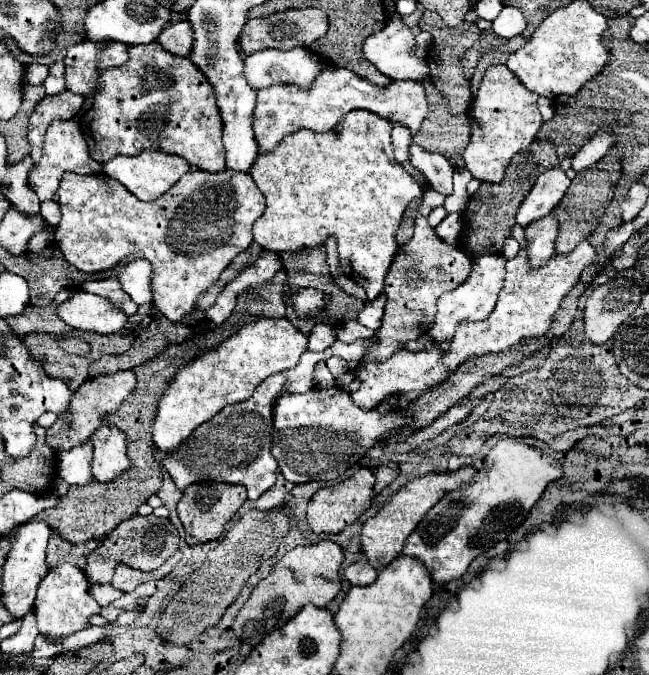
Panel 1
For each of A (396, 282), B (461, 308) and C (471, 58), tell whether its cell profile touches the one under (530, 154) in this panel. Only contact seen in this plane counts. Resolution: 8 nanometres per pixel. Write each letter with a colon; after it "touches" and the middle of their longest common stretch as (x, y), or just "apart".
A: touches (465, 253)
B: touches (487, 252)
C: apart

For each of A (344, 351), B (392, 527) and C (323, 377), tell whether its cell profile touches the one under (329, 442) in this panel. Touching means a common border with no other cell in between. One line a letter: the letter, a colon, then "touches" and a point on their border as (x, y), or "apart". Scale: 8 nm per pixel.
A: touches (273, 424)
B: apart
C: touches (324, 388)

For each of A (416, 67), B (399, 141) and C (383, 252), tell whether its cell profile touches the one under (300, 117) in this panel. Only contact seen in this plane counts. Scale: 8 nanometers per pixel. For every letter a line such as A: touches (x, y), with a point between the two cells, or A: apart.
A: touches (409, 79)
B: touches (404, 125)
C: touches (330, 128)

